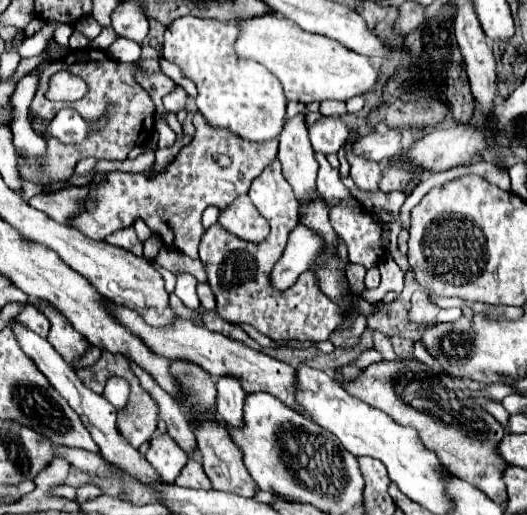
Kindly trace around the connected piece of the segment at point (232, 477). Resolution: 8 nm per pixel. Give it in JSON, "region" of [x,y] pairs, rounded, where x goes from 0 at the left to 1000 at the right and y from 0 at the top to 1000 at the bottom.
{"region":[[[362,808],[355,816],[374,850],[374,866],[381,878],[381,901],[385,901],[393,928],[400,932],[400,944],[408,951],[480,967],[488,955],[484,932],[476,932],[476,920],[469,917],[469,909],[461,901],[461,882],[454,878],[454,866],[446,866],[446,858],[435,850],[435,839],[431,839],[423,816],[416,816],[412,808]]]}

